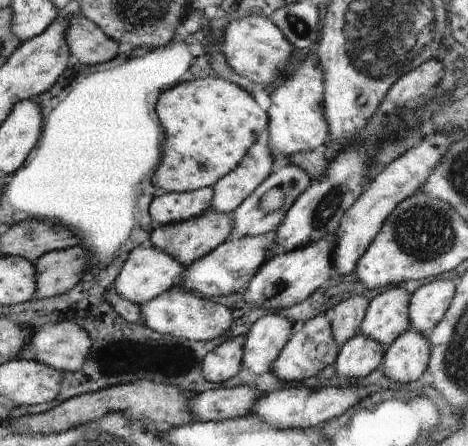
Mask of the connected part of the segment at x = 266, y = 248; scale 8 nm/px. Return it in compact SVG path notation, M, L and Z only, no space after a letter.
M266 232L256 236L235 237L224 241L210 254L192 262L182 274L184 278L183 288L203 298L216 298L216 296L228 296L234 292L243 292L256 272L260 270L267 260L274 256L276 248L275 232Z

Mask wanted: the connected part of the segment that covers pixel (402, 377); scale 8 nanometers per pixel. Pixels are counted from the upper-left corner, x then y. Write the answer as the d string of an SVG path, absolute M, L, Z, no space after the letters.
M412 328L404 331L385 349L381 367L384 376L396 384L412 384L427 370L430 349L428 336Z

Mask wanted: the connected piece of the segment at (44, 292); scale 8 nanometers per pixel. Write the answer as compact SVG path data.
M74 246L43 254L34 261L36 268L35 298L52 298L72 290L87 276L91 262L86 262L86 250Z

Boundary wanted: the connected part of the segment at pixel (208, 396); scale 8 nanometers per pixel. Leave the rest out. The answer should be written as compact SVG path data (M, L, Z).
M251 386L218 387L192 394L188 410L192 410L192 416L199 422L225 421L248 416L258 399Z

